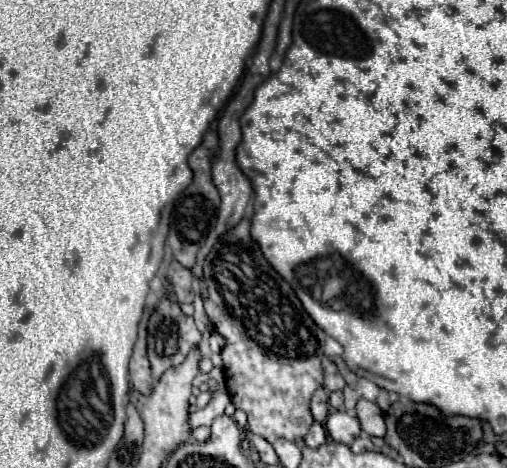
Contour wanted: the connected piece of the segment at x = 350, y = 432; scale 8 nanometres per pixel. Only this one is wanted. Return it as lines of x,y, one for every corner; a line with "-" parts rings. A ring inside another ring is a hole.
334,410
328,414
326,430
334,442
342,442
346,446
350,446
352,440
356,440
358,434
362,432
358,418
340,410

